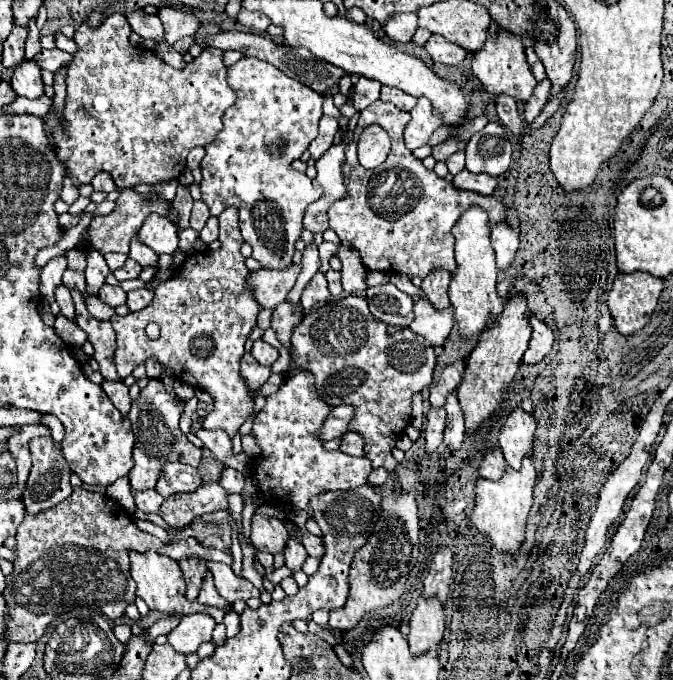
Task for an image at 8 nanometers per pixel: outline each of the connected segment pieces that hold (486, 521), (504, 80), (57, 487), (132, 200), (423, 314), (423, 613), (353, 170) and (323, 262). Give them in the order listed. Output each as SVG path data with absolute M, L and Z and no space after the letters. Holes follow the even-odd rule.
M526 457L522 461L522 469L514 471L512 467L506 469L506 475L500 483L492 483L488 479L476 481L476 507L472 511L474 527L486 535L492 545L500 551L518 551L518 547L526 539L526 519L532 509L532 489L536 485L536 471L532 461Z
M500 29L494 35L488 35L484 47L480 51L474 53L472 59L472 73L478 77L478 81L482 83L482 89L494 97L500 95L508 95L516 101L526 103L532 97L532 91L536 87L536 79L526 63L526 55L524 55L524 45L522 39L516 35L508 35L508 31Z
M34 437L30 443L30 453L32 453L32 471L26 481L26 489L22 493L22 503L26 507L28 515L36 515L40 511L46 511L60 501L64 501L72 493L70 485L70 473L72 469L64 461L60 453L60 443L54 443L52 437Z
M132 187L120 189L120 197L116 199L116 209L112 213L108 213L108 215L96 215L96 217L92 217L88 247L98 249L102 255L106 255L108 251L128 253L128 245L130 245L132 237L138 233L140 223L144 223L144 219L148 215L152 215L152 213L168 217L168 209L170 209L170 201L166 201L158 193L138 193Z
M418 299L414 303L414 321L410 323L410 329L416 335L428 339L432 347L444 345L452 325L454 325L452 307L444 311L436 311L428 299Z
M420 597L418 607L410 619L410 633L408 643L412 655L436 653L440 641L444 637L444 607L436 597L424 599Z
M376 101L372 107L366 107L360 111L358 127L354 131L352 143L346 147L346 161L344 161L344 185L348 189L348 195L328 209L328 221L330 229L334 229L344 245L354 247L360 251L364 265L370 271L384 271L384 273L404 273L408 277L428 277L436 269L444 269L448 273L456 273L456 259L454 259L454 239L452 239L452 227L460 219L460 215L468 209L478 205L480 209L488 211L488 223L490 227L506 221L508 207L494 195L478 195L476 191L460 191L458 187L452 187L452 181L438 177L434 171L428 171L420 159L412 155L412 151L404 145L404 127L408 125L408 113L400 111L392 103ZM370 125L380 125L384 131L388 131L392 139L392 151L388 153L386 161L378 165L376 169L364 169L358 161L356 147L362 131Z
M324 241L324 243L318 245L318 251L320 251L320 271L326 273L330 269L330 259L338 253L338 245Z

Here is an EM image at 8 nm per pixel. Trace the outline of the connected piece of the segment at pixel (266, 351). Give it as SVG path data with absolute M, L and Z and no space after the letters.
M258 339L258 341L254 341L254 345L252 345L252 355L258 359L258 363L270 367L270 365L278 359L278 349L272 347L270 343L266 343L264 339Z

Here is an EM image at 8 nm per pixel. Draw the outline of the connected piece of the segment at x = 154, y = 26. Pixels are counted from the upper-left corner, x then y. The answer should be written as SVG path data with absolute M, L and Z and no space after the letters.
M140 9L134 13L126 13L126 17L128 17L128 23L134 33L138 33L140 37L150 39L150 41L164 43L164 27L156 15L148 15Z

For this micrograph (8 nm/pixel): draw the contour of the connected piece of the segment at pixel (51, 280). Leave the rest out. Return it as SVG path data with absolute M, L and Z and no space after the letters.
M54 257L46 263L40 275L40 293L48 303L54 303L54 291L62 285L62 273L66 271L66 257Z

